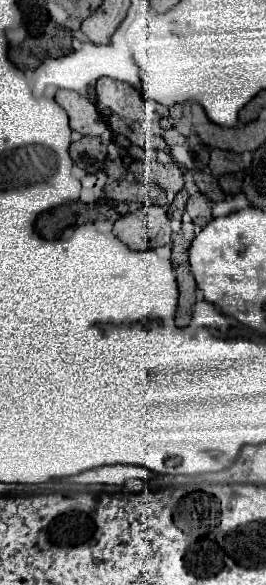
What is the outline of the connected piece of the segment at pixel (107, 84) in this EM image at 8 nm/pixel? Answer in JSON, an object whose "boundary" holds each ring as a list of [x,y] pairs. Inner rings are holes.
{"boundary":[[[100,78],[96,90],[98,90],[98,104],[110,108],[124,120],[138,120],[146,106],[142,92],[138,92],[134,86],[126,86],[124,82],[112,78]]]}

